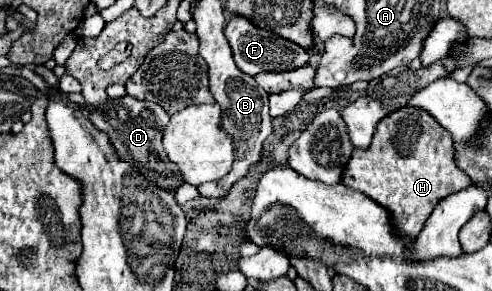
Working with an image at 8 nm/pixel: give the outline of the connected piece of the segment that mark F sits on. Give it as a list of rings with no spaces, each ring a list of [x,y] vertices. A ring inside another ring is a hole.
[[[234,16],[226,28],[224,28],[224,34],[232,46],[232,52],[234,52],[234,62],[236,66],[244,72],[244,74],[250,74],[250,76],[256,76],[260,72],[290,72],[290,70],[296,70],[296,68],[302,68],[302,66],[308,66],[308,60],[310,60],[310,52],[304,50],[302,46],[290,42],[290,40],[284,40],[280,36],[276,36],[274,32],[266,32],[266,30],[260,30],[256,28],[252,22],[248,22],[246,18],[238,18]]]

